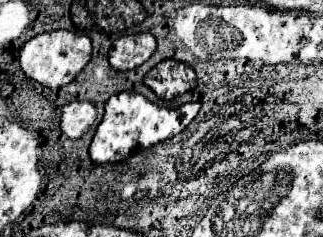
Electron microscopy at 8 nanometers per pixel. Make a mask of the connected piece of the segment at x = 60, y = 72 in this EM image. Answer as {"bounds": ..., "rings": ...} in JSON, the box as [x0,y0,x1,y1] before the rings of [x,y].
{"bounds":[19,29,91,89],"rings":[[[65,29],[35,35],[27,43],[23,43],[23,47],[19,51],[19,61],[21,61],[23,73],[29,79],[33,79],[49,89],[57,89],[65,83],[71,83],[71,79],[77,77],[77,73],[89,63],[89,59],[91,59],[91,39],[85,35],[75,35]]]}

